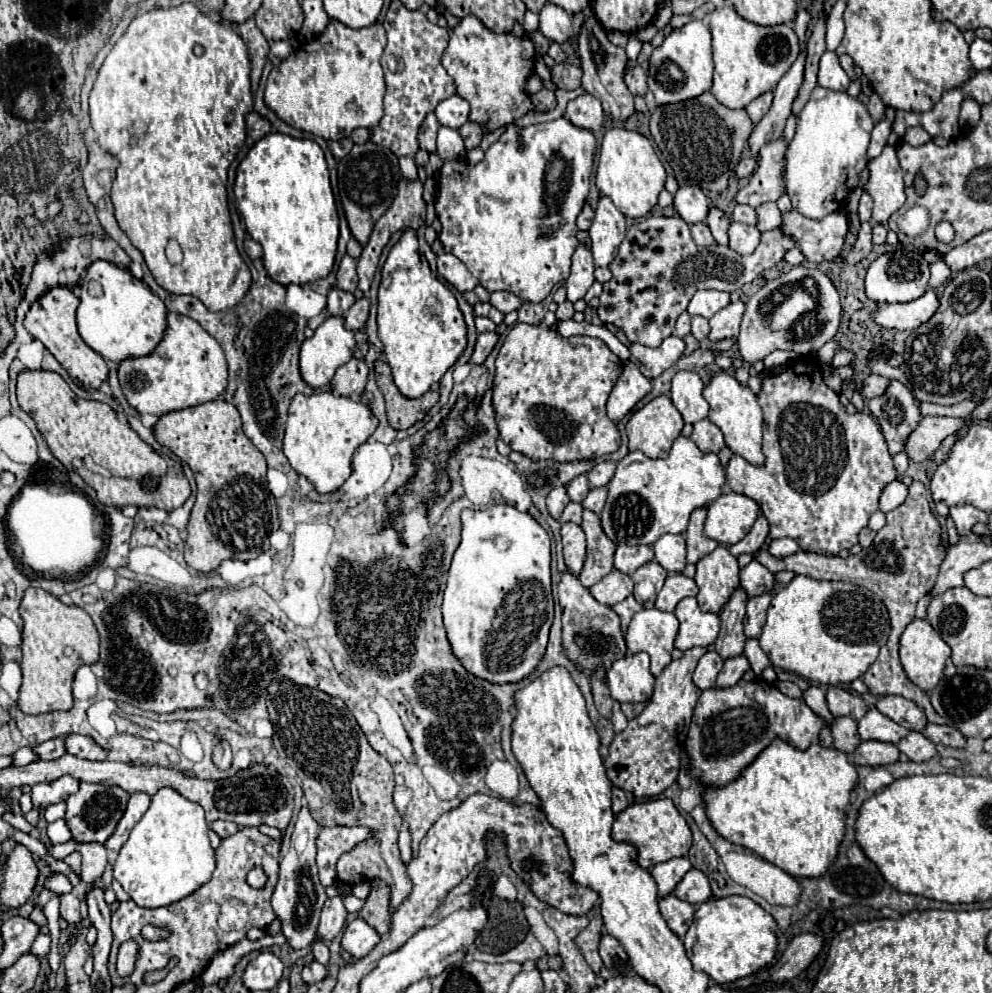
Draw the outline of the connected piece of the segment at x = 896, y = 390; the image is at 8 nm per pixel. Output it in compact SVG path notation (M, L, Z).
M891 381L885 395L869 401L869 409L881 425L881 431L889 445L889 453L897 455L905 451L909 433L913 433L913 429L921 421L919 405L909 389L899 381Z

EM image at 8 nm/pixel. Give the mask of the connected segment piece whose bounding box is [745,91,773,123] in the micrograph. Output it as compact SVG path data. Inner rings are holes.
M769 91L769 93L763 93L763 95L759 95L757 99L753 99L753 101L751 101L751 103L745 107L753 123L757 123L757 121L761 121L761 117L765 117L765 113L769 111L769 105L771 105L771 101L773 101L773 93Z

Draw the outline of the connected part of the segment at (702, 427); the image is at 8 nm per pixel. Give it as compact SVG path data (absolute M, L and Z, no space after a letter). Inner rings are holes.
M701 419L693 425L691 439L703 453L717 453L721 447L725 447L723 433L717 425L713 425L709 419Z

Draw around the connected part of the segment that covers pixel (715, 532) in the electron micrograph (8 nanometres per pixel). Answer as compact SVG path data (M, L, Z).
M721 495L707 509L705 535L725 547L731 547L749 533L759 515L759 509L759 503L747 495Z

